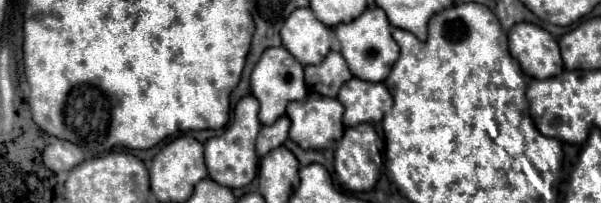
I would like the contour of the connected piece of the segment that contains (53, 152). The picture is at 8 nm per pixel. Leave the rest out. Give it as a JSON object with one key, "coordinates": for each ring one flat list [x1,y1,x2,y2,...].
{"coordinates":[[50,137,48,145,42,153,44,165,46,169,60,173,60,171,70,171,76,165,80,165,84,161,84,153,78,145,70,143,70,141,62,141,58,137]]}

